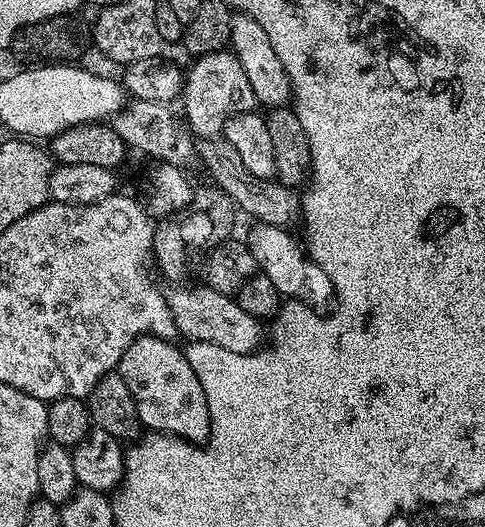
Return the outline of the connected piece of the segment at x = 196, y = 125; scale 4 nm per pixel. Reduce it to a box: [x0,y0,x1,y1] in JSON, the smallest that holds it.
[180,50,255,137]

